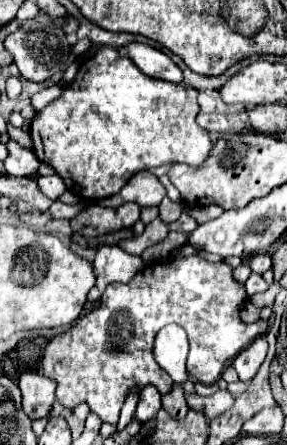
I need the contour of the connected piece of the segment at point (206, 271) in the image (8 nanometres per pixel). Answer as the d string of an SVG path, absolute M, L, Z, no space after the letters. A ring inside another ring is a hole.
M193 253L187 259L151 263L129 283L111 283L99 307L65 333L55 335L45 349L41 373L57 381L57 401L63 407L87 403L101 421L117 425L119 411L133 389L153 385L163 395L173 389L171 377L155 369L153 339L161 327L177 323L187 331L191 345L187 371L199 383L211 385L241 349L267 331L265 321L241 321L239 311L245 303L245 287L235 281L233 267L225 261L209 261L201 253Z

